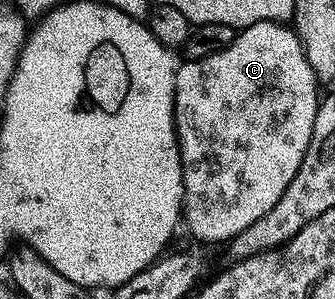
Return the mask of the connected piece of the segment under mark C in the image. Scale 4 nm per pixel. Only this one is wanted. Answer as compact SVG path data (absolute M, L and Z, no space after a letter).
M260 20L247 28L240 29L230 44L219 49L210 56L198 60L185 60L178 63L175 68L175 90L173 91L173 127L177 130L177 149L181 155L181 177L183 178L183 198L181 207L183 209L184 227L189 227L201 240L222 240L228 242L237 236L251 222L259 222L279 198L283 198L283 190L291 186L291 178L299 170L303 162L303 154L311 142L311 130L315 126L315 114L319 103L317 96L319 81L317 75L311 70L307 63L305 51L299 42L296 32L292 27L273 20Z

